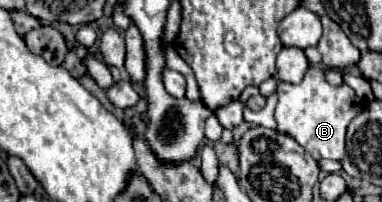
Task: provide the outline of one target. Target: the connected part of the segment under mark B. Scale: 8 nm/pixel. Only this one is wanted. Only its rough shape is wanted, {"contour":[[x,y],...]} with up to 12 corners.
{"contour":[[310,67],[278,83],[274,119],[316,161],[346,153],[362,113],[346,83]]}

